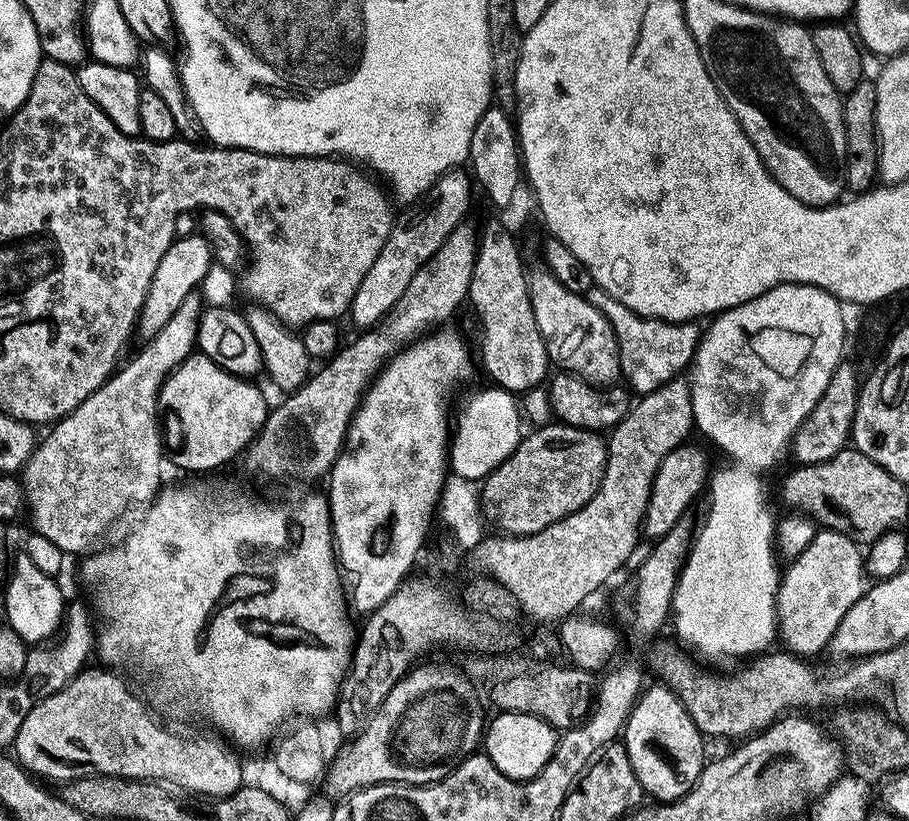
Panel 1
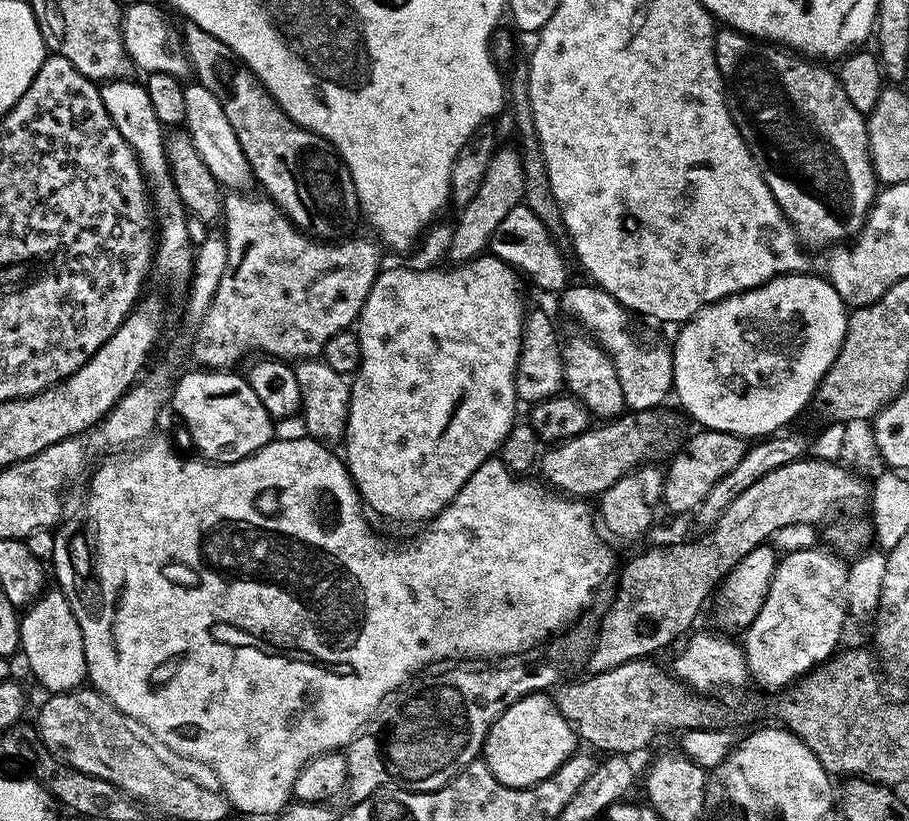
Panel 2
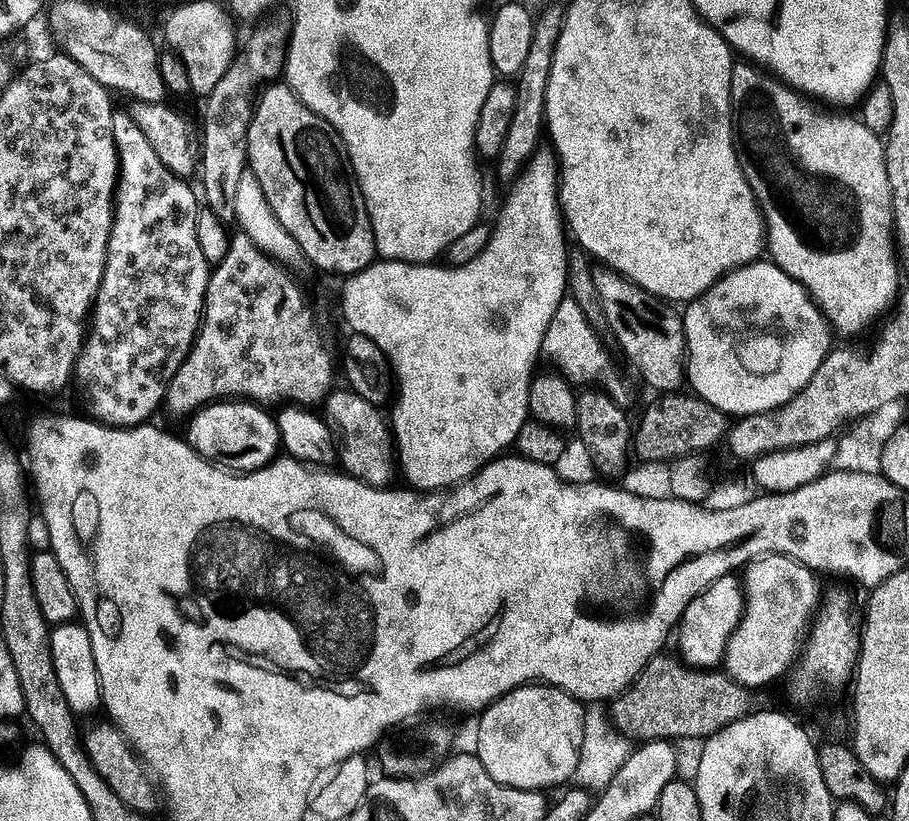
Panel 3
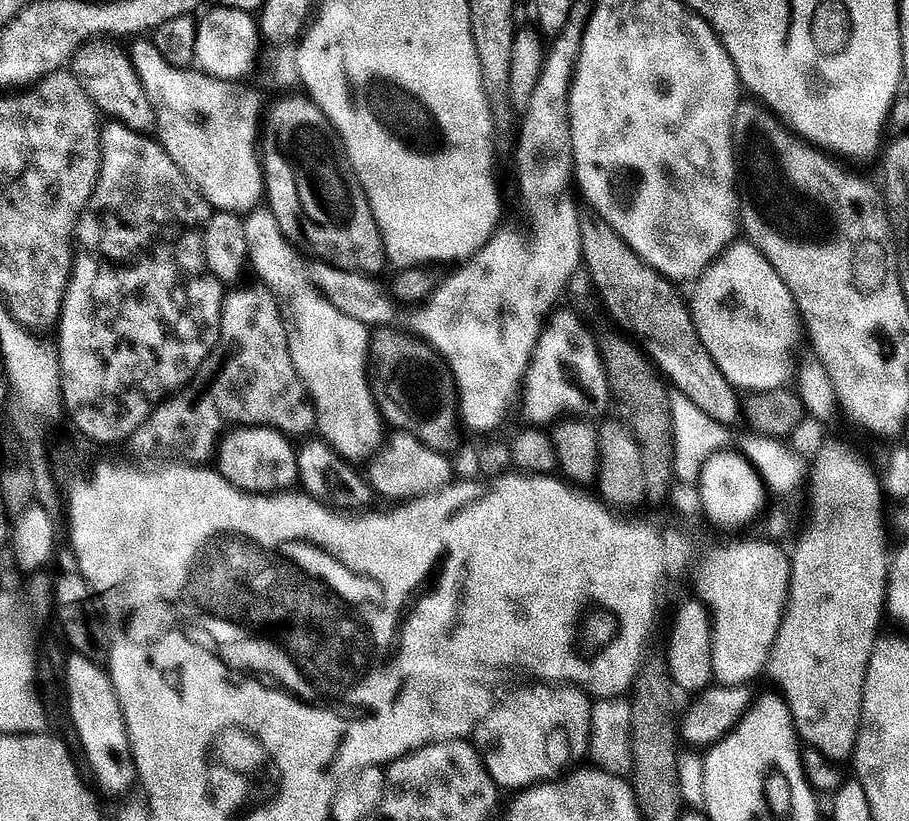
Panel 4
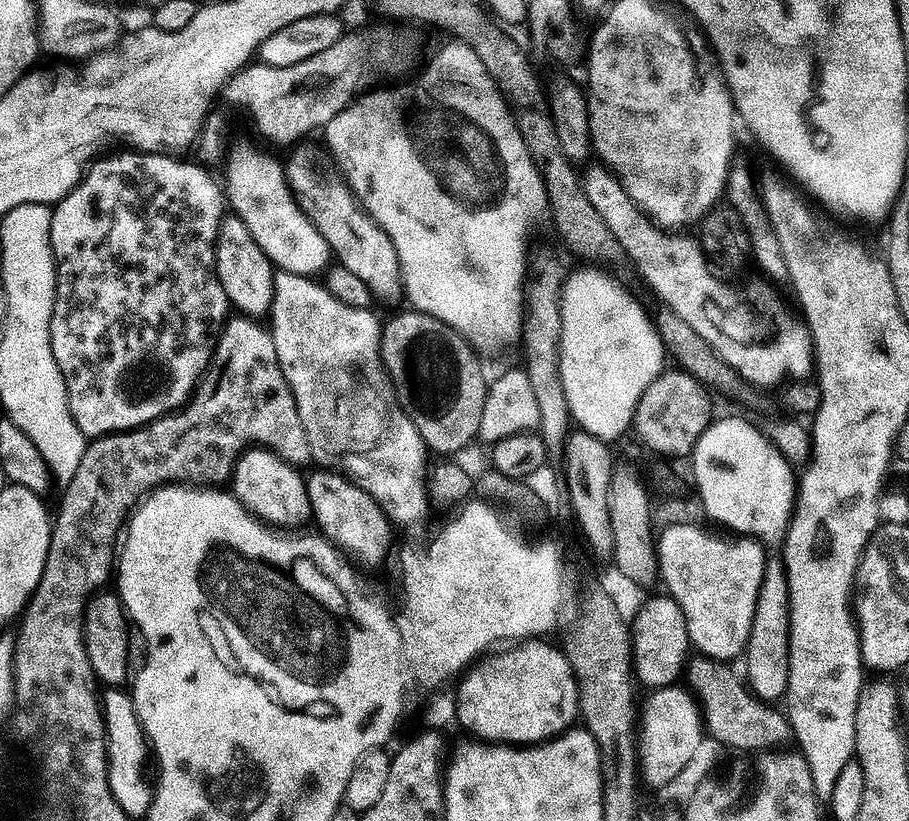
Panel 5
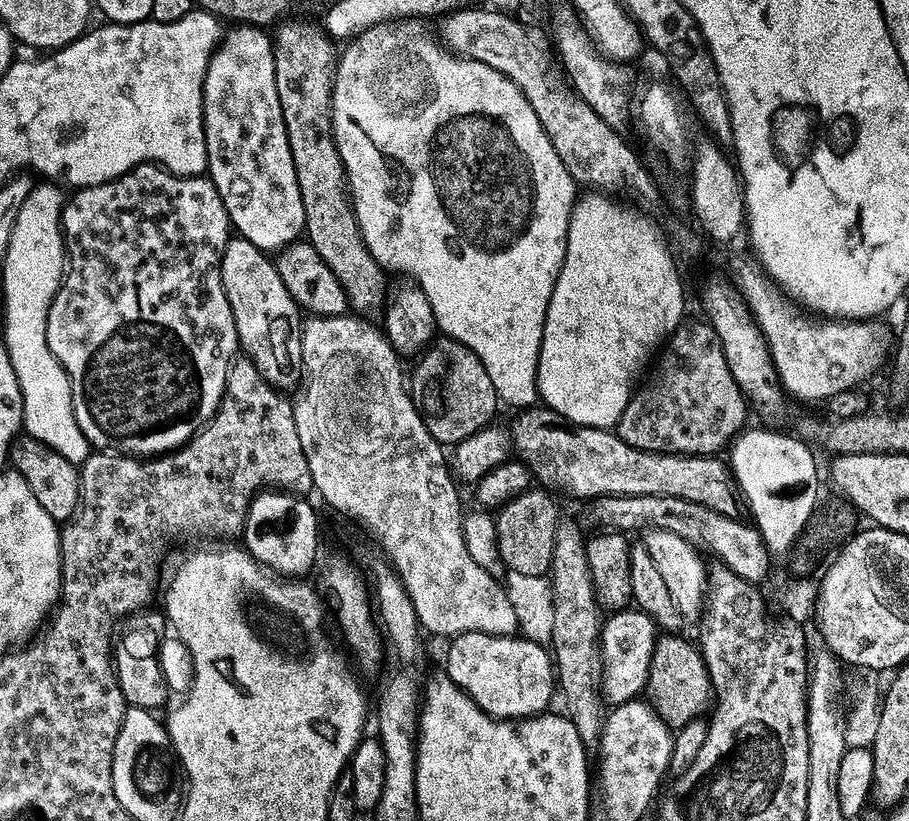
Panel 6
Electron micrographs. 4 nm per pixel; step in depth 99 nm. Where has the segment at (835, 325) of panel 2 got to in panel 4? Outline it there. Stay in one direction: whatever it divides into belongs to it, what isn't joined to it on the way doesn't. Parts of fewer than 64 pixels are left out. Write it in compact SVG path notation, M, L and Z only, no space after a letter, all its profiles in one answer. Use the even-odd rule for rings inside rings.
M750 242L730 244L717 256L712 265L701 274L699 280L695 281L693 288L696 289L692 292L692 298L690 297L690 309L693 324L697 328L697 334L701 336L706 350L710 352L711 358L713 358L718 366L718 370L722 372L733 387L744 394L772 391L785 387L790 381L788 379L791 378L792 371L796 368L796 351L800 348L800 332L802 336L802 317L800 309L796 307L796 299L792 297L790 290L786 286L786 282L782 282L782 278L776 273L772 263Z

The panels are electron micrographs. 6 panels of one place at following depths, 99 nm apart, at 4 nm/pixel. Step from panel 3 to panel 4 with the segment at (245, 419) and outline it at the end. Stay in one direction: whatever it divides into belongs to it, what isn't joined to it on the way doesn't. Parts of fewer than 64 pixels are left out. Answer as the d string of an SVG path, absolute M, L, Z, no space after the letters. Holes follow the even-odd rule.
M236 426L219 441L214 460L215 463L220 463L218 465L220 475L227 478L235 488L241 488L244 492L271 494L274 492L287 492L297 487L300 478L298 458L296 457L297 451L297 445L278 430L263 426Z

